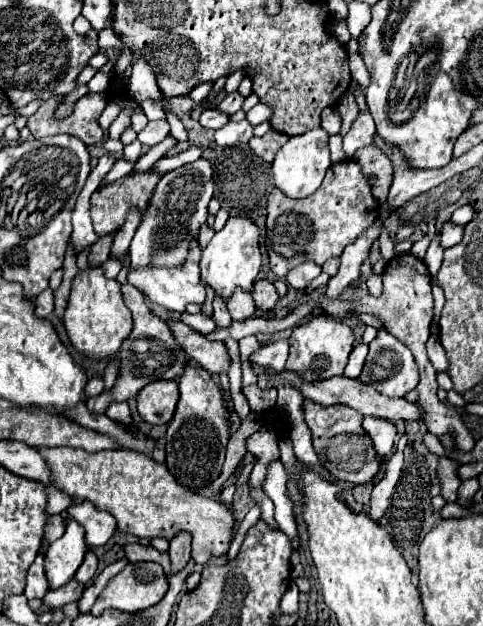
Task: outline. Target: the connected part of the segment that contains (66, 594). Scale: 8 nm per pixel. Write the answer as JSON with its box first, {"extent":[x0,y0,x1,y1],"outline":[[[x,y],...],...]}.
{"extent":[42,580,84,610],"outline":[[[70,580],[68,584],[64,584],[64,586],[56,588],[56,590],[48,590],[46,596],[42,598],[42,602],[54,610],[54,608],[62,608],[62,606],[66,606],[70,602],[78,602],[82,592],[84,592],[84,586],[80,582],[76,582],[76,580]]]}

